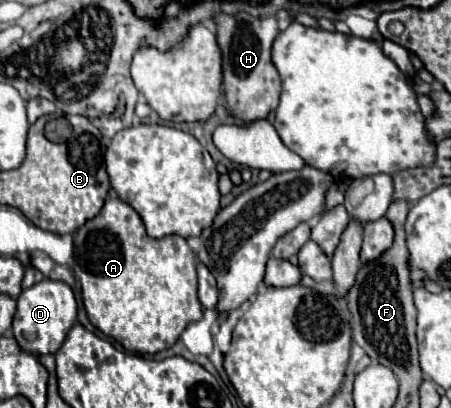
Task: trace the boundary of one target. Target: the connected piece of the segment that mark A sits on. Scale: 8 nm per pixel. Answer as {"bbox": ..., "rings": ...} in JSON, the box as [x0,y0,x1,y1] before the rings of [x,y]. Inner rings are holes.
{"bbox":[73,199,203,353],"rings":[[[107,199],[97,217],[89,219],[75,235],[73,273],[81,281],[89,321],[107,337],[117,339],[135,353],[157,353],[175,345],[183,329],[201,319],[203,307],[197,299],[197,255],[181,235],[153,239],[147,235],[139,213],[121,199]]]}

